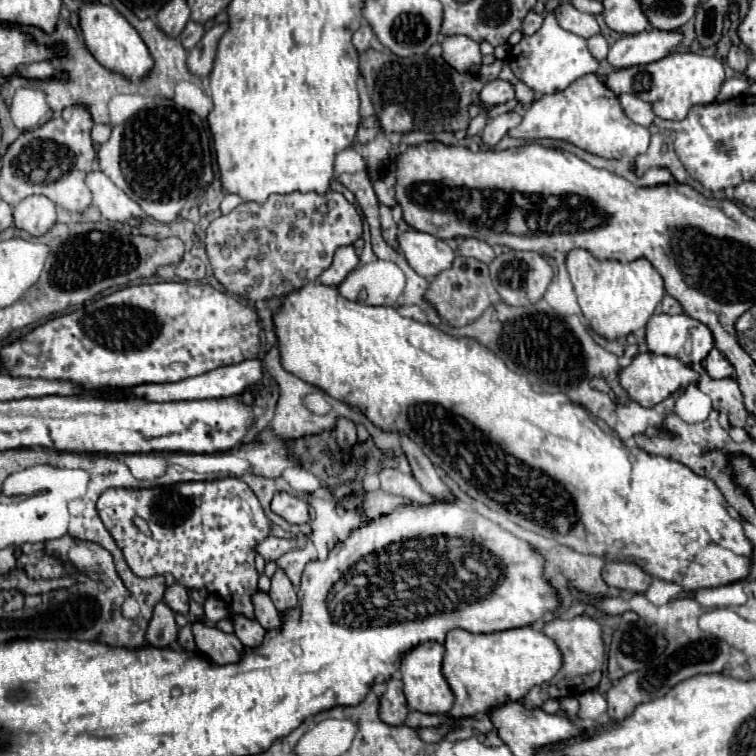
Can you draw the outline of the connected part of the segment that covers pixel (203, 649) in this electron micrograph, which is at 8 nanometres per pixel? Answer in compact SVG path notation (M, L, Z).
M204 623L192 625L196 647L202 655L206 655L216 665L240 663L244 655L244 645L236 639L236 635L222 633L216 627L208 627Z

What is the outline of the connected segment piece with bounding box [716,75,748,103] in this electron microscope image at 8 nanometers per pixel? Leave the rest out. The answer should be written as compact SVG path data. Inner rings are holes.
M740 75L740 79L738 77L726 79L724 87L720 89L720 93L716 97L716 103L724 103L728 99L734 99L736 95L742 95L746 89L748 89L748 79L744 75Z

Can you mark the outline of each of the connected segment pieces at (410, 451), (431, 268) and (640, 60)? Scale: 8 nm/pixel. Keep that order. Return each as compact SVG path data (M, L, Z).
M406 435L400 437L402 439L402 449L406 453L406 459L414 471L414 477L416 481L420 483L420 487L432 495L436 501L446 501L452 497L452 491L450 487L438 477L436 473L436 467L432 465L432 461L422 453L422 449L412 441L408 439Z
M416 229L400 233L398 243L410 267L426 279L432 279L440 271L446 271L448 267L452 267L456 259L454 249L446 241Z
M648 29L636 35L624 35L620 37L608 53L608 63L616 69L634 67L634 65L646 65L656 59L664 59L680 47L684 35L682 31L660 31L660 29Z

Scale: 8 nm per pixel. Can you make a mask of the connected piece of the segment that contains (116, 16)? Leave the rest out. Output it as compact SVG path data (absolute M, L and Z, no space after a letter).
M84 1L78 9L78 15L80 15L80 31L86 47L106 69L116 71L132 81L142 79L152 69L152 57L148 47L140 39L138 31L116 9L108 11L108 7L98 1Z

